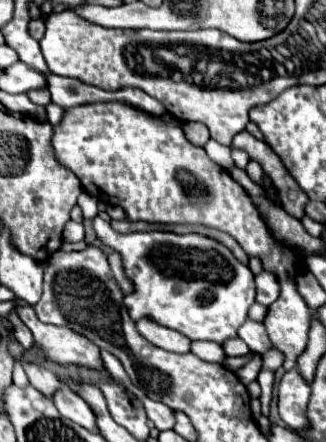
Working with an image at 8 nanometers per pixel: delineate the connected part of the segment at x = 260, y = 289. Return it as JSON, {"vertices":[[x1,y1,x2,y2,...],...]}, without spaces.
{"vertices":[[260,272,258,276,255,276,256,285,256,302,260,304,272,304,278,300,280,296,280,284,278,284,278,278,276,274,270,274,270,272]]}

